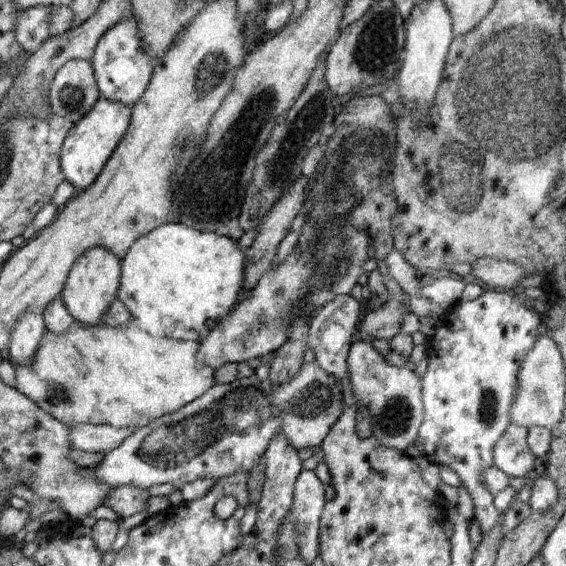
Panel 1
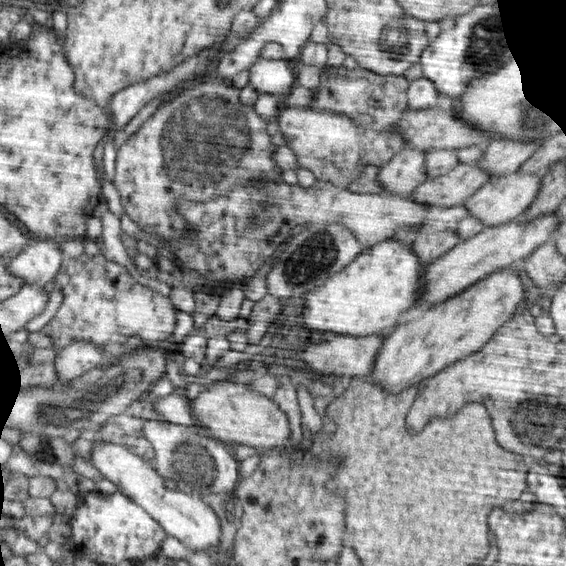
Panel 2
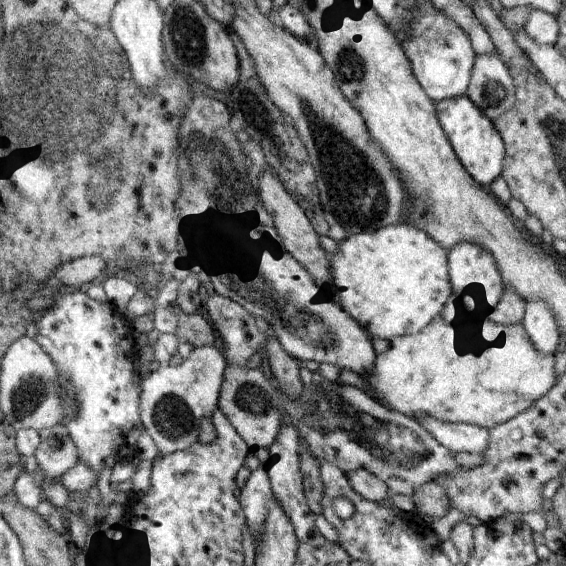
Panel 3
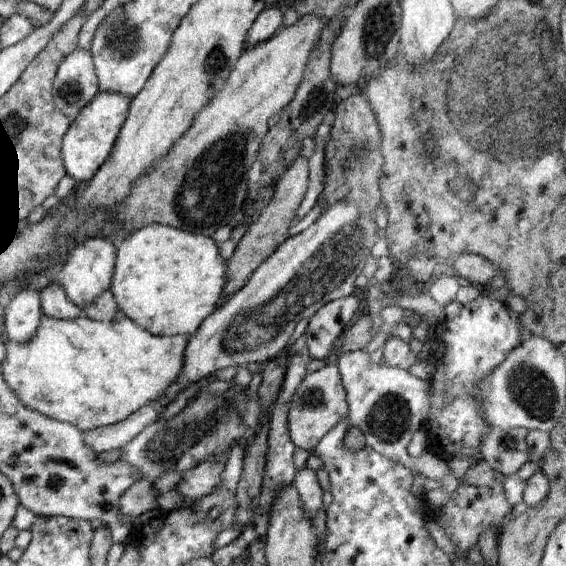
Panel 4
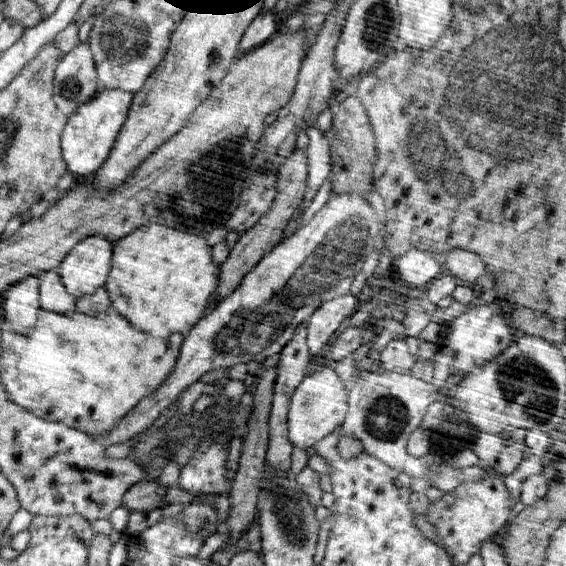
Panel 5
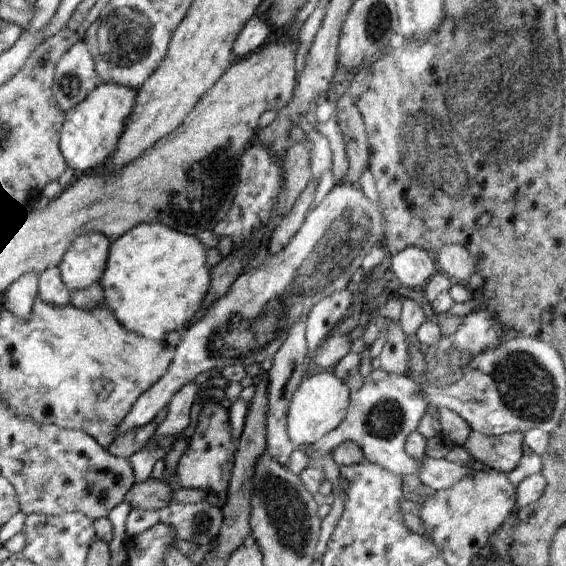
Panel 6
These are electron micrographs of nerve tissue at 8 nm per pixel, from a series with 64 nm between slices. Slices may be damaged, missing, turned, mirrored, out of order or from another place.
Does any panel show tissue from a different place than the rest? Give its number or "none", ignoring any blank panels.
2

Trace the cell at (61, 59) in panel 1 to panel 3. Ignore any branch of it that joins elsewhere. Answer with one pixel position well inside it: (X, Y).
(443, 0)

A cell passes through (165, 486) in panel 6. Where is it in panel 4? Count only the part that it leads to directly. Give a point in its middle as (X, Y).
(142, 496)

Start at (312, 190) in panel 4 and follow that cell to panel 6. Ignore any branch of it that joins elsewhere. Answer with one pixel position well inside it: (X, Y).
(321, 157)

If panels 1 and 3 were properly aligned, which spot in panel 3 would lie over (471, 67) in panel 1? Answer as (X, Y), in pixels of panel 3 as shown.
(94, 67)

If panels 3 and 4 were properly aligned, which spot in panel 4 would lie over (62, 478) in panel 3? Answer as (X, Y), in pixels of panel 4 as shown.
(503, 478)

